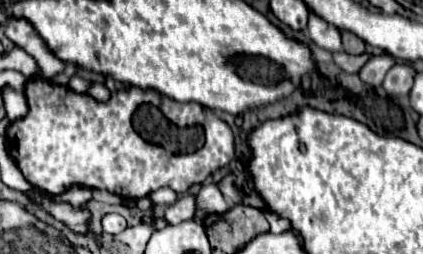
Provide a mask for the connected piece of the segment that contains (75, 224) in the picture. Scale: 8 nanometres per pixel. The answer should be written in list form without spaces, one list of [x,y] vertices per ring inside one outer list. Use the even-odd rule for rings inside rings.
[[[28,192],[28,196],[36,198],[42,208],[46,208],[54,218],[66,222],[74,232],[82,232],[84,234],[88,230],[90,214],[84,208],[74,208],[70,204],[56,204],[48,196],[40,196],[40,194],[34,194],[34,192]]]

